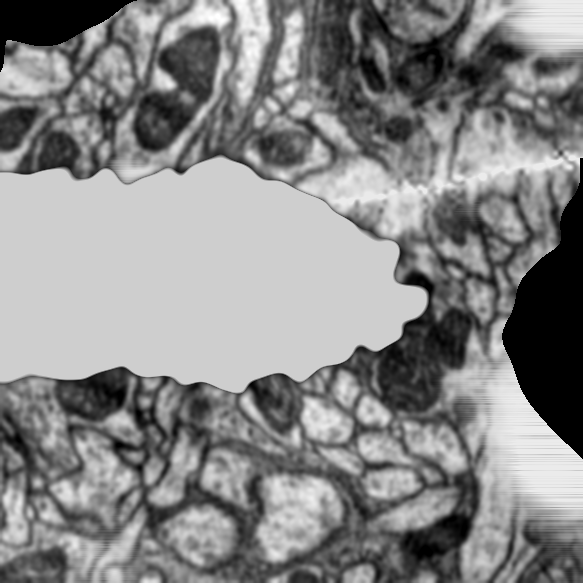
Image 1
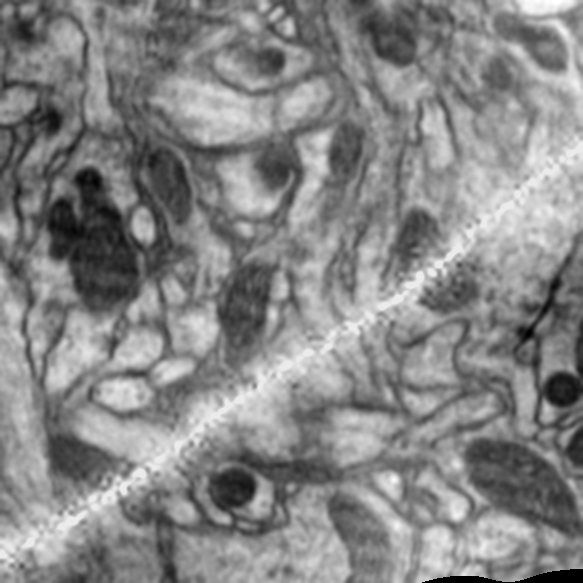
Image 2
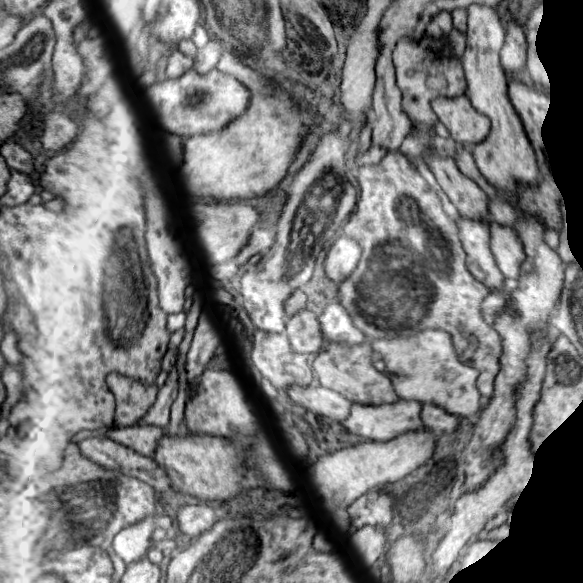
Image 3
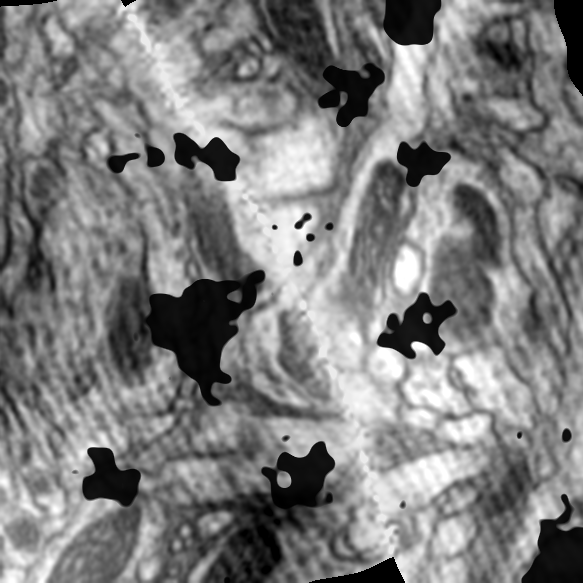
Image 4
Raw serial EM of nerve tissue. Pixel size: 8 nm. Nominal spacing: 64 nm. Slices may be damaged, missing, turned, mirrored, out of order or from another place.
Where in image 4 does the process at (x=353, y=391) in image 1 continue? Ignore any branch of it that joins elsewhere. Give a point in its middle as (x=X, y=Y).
(x=386, y=365)

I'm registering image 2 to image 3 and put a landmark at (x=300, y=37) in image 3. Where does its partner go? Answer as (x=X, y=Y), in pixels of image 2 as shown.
(x=173, y=12)

